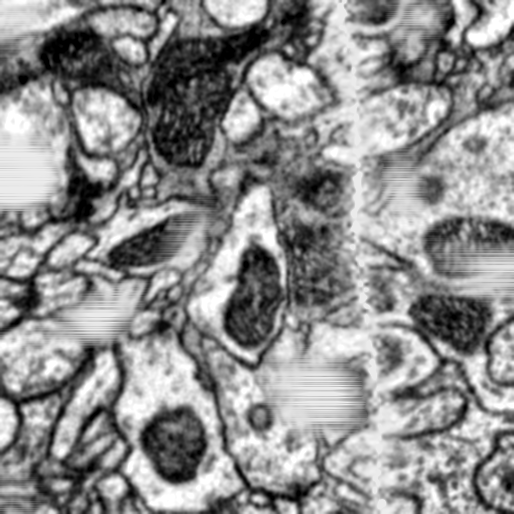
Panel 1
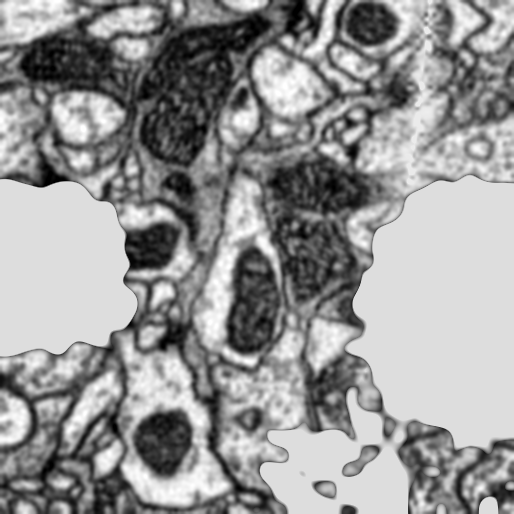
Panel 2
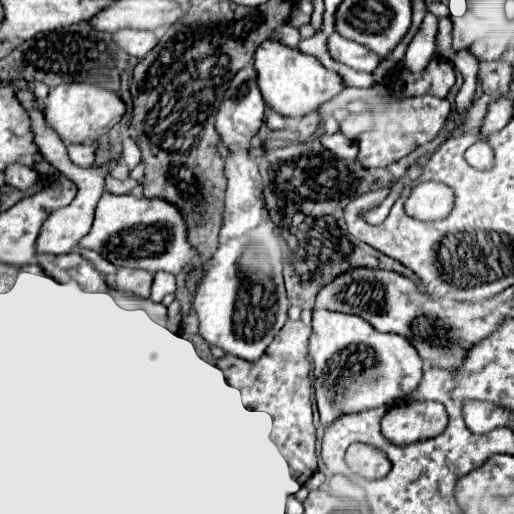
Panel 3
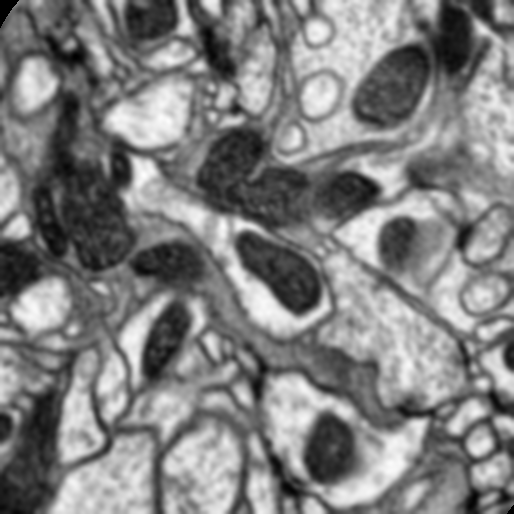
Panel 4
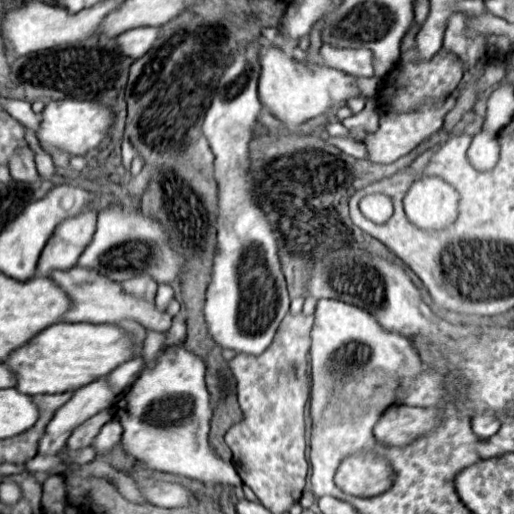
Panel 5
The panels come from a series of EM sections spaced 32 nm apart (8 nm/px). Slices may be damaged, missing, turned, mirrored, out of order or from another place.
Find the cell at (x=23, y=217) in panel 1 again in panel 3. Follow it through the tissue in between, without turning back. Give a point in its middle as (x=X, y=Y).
(x=20, y=178)

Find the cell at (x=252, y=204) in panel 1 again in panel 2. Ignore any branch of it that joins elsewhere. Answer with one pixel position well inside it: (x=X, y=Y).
(x=240, y=313)

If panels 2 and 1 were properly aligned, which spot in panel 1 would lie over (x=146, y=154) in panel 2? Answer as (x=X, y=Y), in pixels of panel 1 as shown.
(x=159, y=160)

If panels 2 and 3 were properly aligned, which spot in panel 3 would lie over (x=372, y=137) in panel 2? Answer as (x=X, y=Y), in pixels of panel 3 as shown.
(x=373, y=129)

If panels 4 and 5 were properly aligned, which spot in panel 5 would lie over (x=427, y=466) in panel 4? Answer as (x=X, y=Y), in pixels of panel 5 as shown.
(x=204, y=495)

